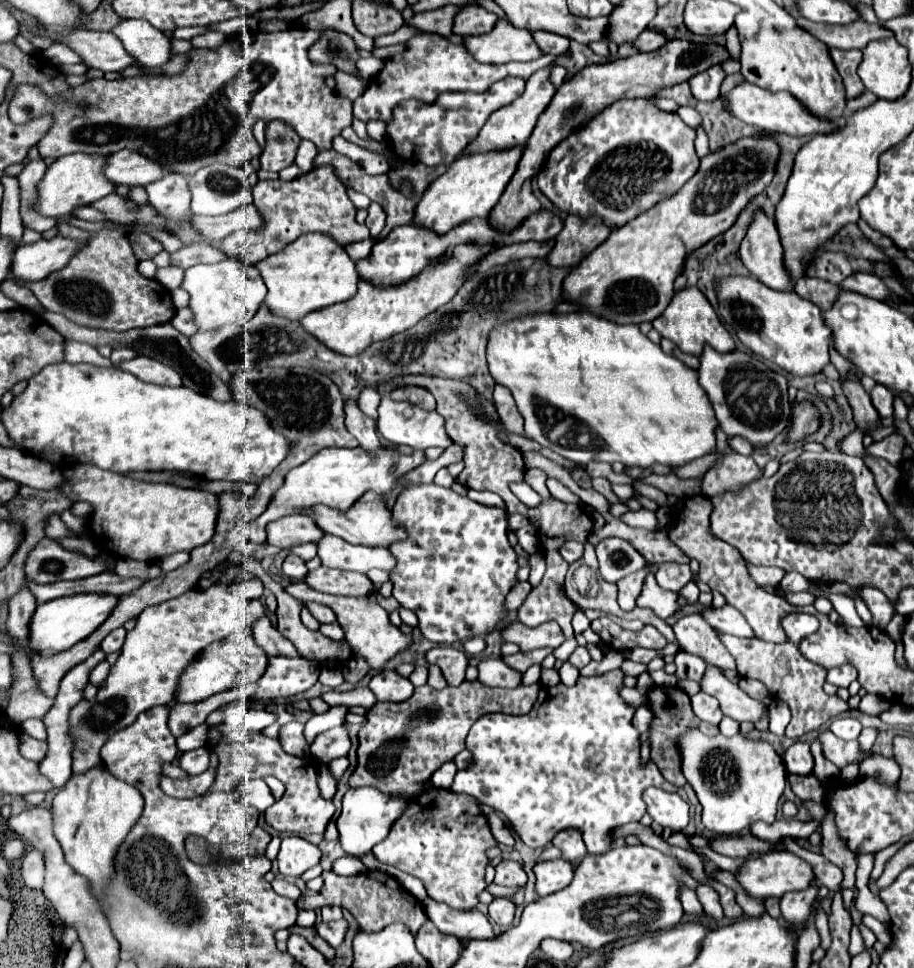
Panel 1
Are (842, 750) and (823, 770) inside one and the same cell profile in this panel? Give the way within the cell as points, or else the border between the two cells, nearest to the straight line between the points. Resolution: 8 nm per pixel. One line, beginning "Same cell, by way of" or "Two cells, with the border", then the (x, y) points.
Two cells, with the border (818, 739), (818, 741), (820, 741), (821, 743), (822, 755), (827, 760), (829, 760), (829, 762), (832, 762), (840, 771)

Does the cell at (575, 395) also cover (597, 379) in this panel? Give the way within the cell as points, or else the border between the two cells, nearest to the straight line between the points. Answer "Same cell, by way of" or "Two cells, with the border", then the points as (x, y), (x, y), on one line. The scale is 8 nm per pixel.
Same cell, by way of (583, 405)

